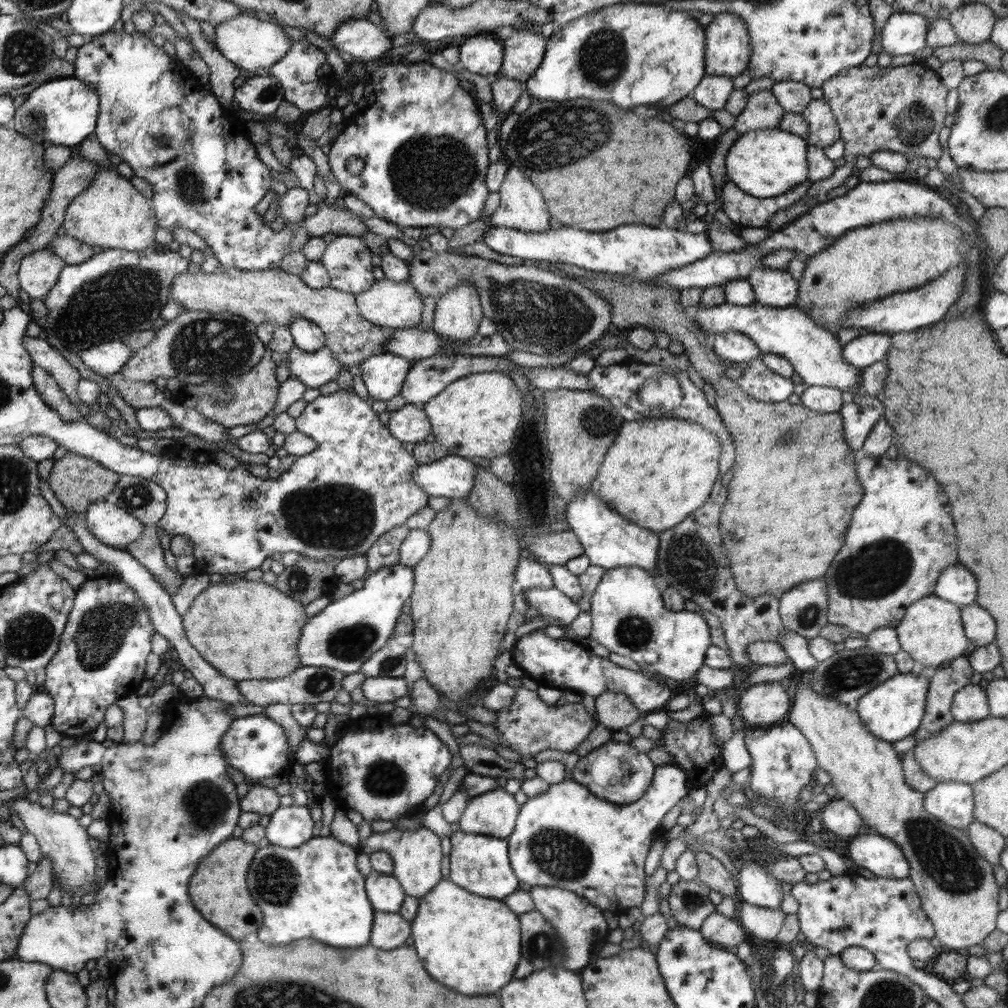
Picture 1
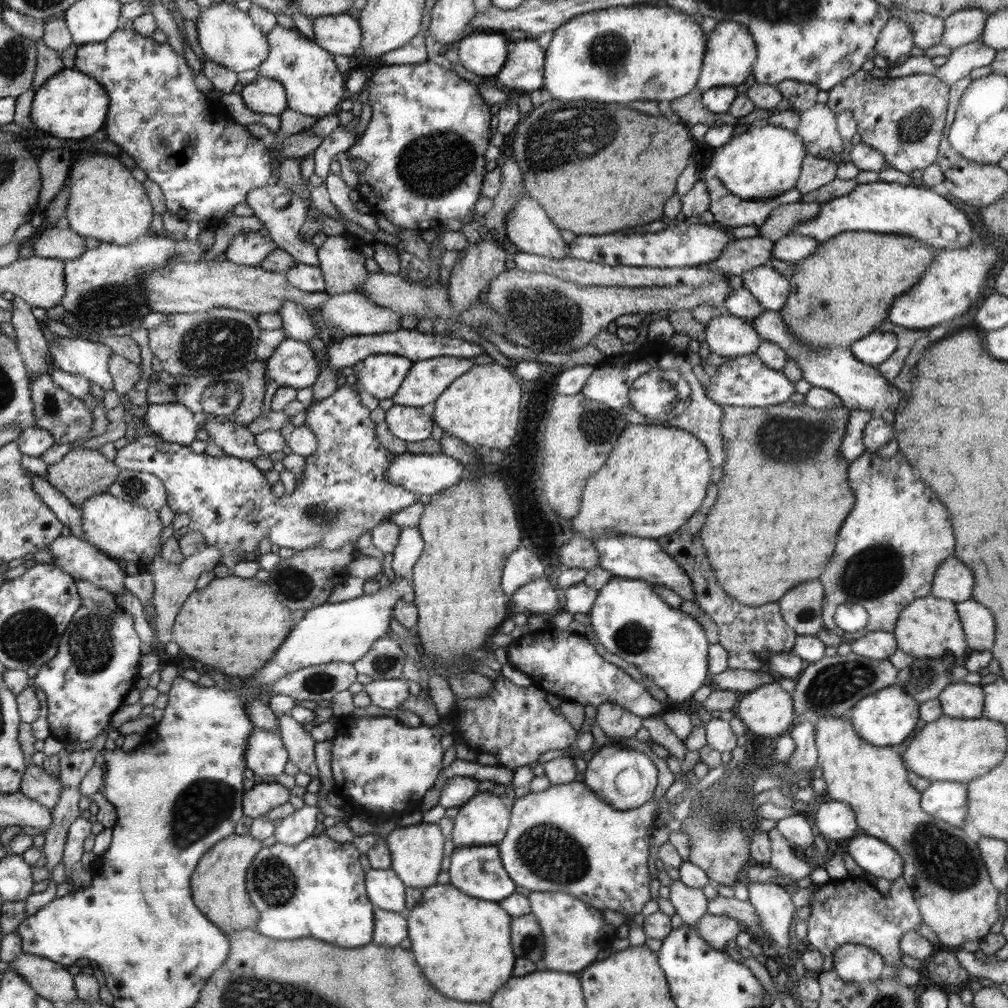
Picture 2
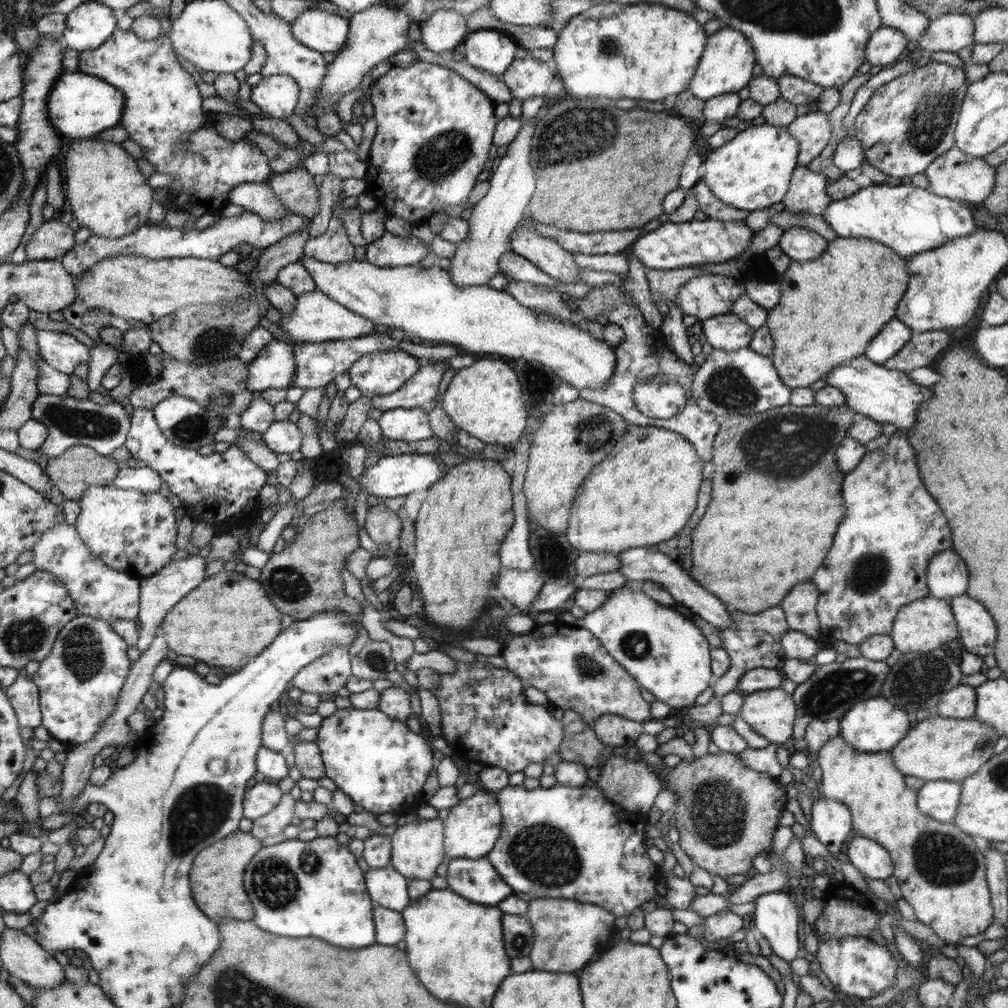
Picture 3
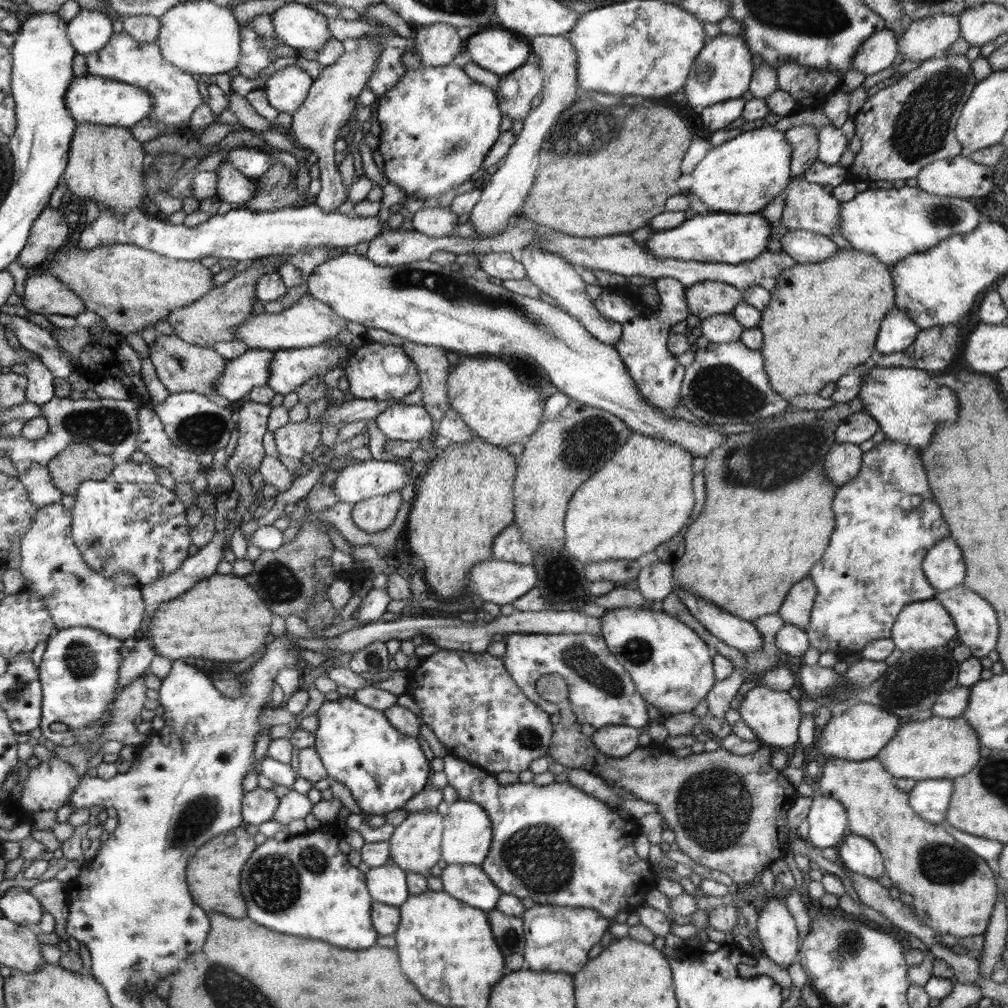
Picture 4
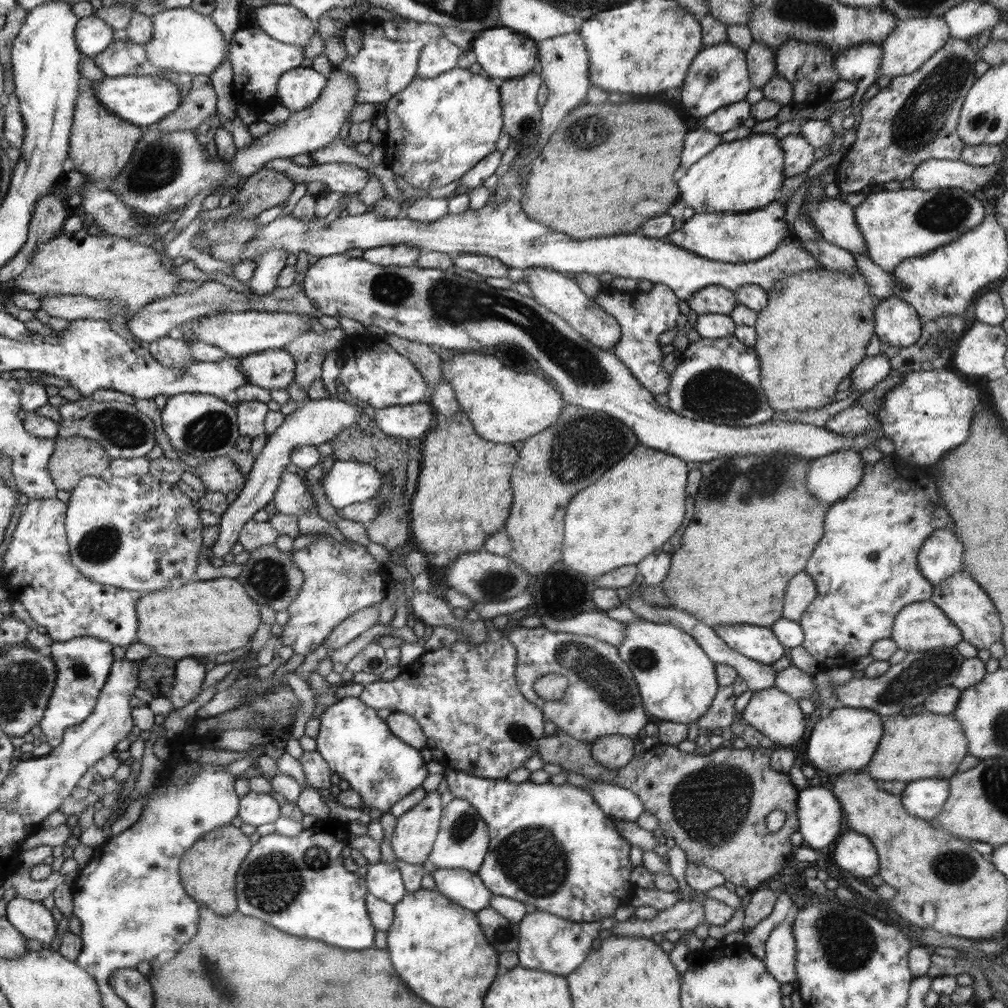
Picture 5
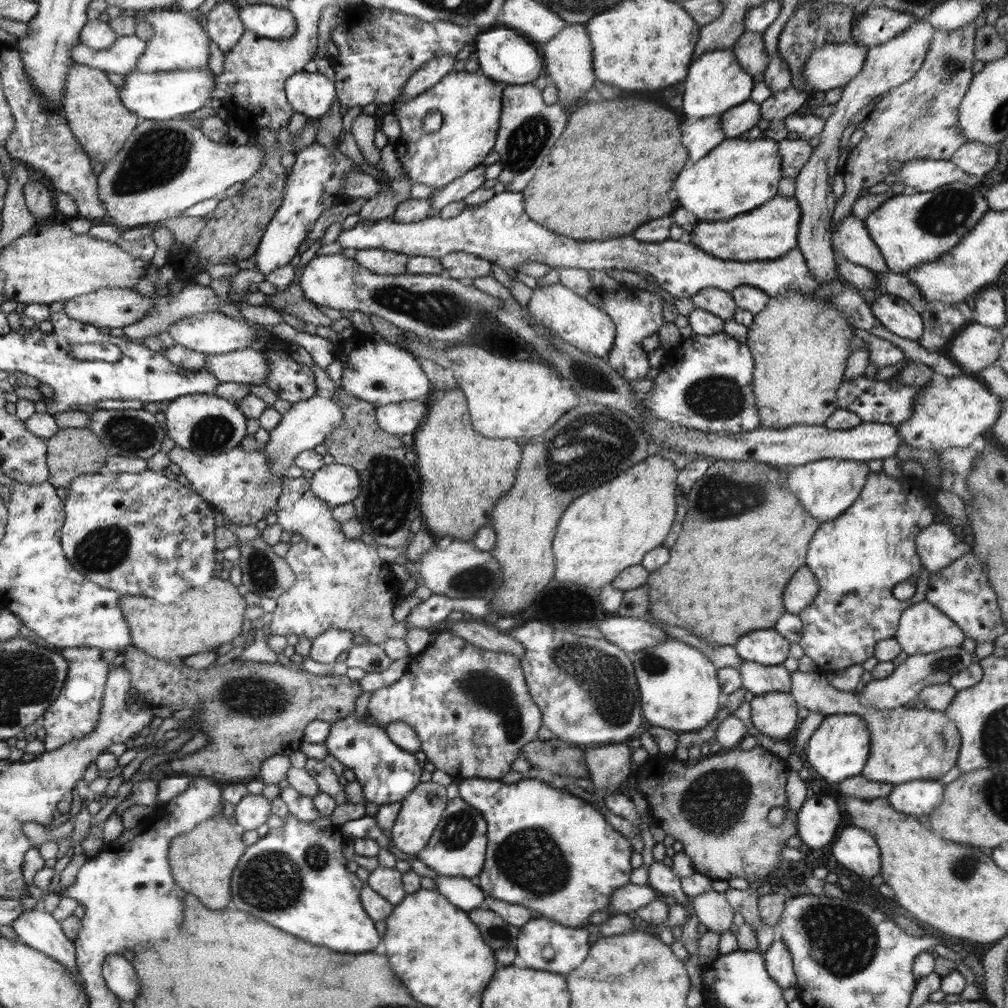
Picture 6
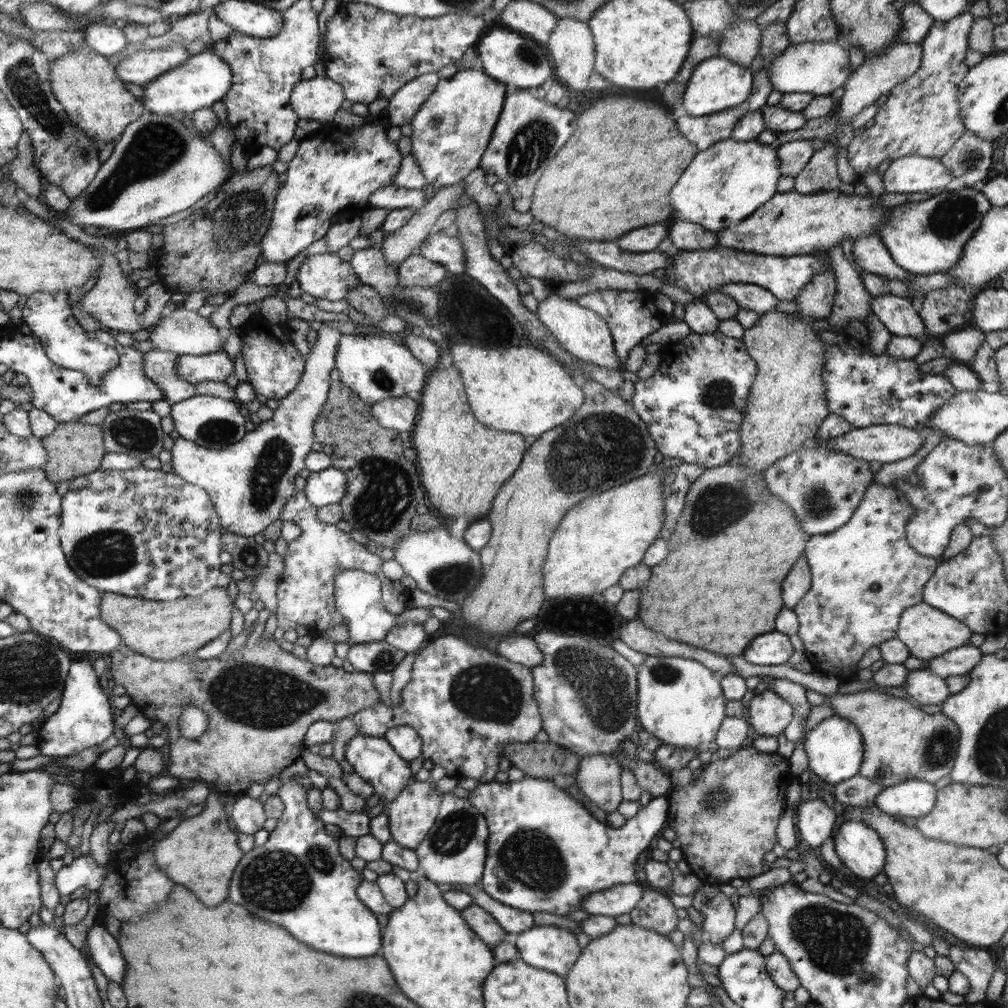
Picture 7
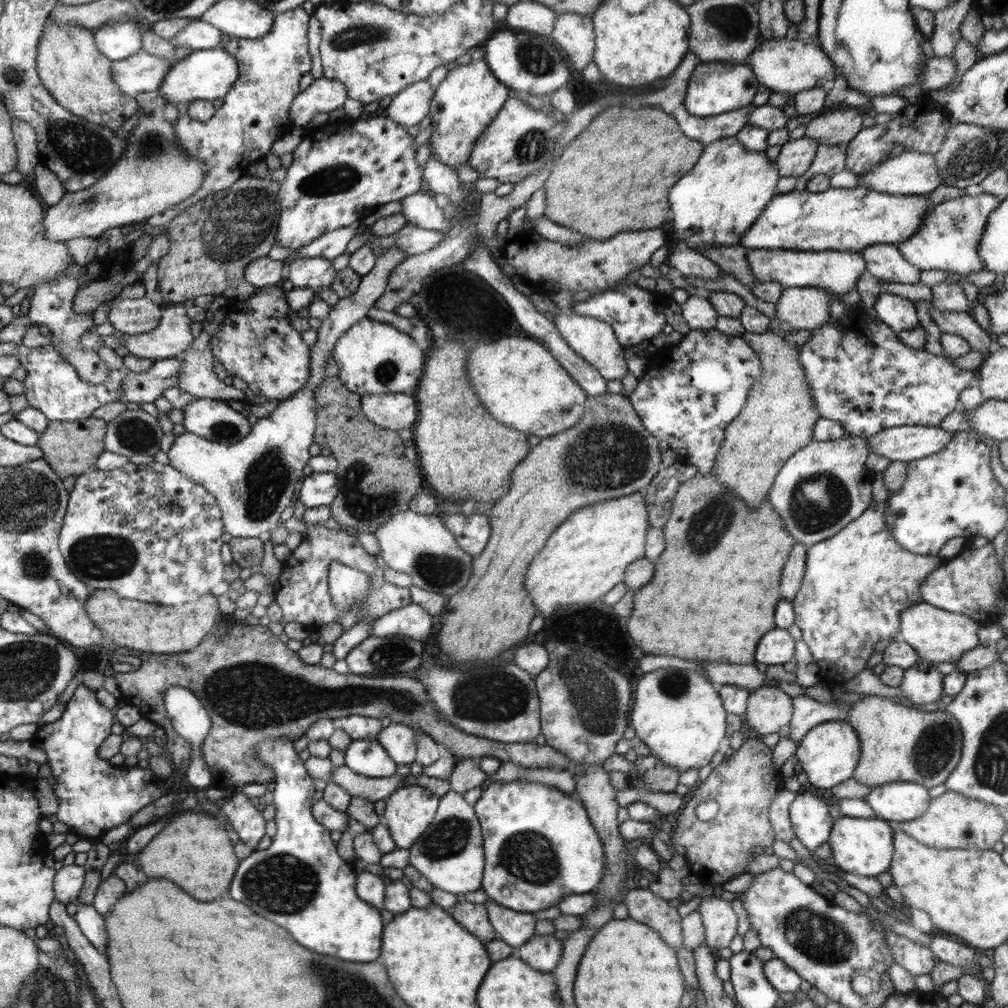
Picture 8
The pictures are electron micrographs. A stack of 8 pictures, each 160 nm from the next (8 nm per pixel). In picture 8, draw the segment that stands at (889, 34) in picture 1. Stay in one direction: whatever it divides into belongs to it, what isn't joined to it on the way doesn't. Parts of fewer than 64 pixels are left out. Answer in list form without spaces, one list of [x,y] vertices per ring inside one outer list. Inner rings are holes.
[[[792,35],[762,41],[746,62],[756,75],[760,85],[773,92],[788,92],[795,95],[804,90],[822,88],[828,80],[835,80],[837,72],[831,58],[817,45],[806,44]]]

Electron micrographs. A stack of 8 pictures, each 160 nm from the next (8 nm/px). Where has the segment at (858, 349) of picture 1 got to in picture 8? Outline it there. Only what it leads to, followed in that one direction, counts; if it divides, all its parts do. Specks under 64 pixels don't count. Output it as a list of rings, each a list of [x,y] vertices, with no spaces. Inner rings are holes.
[[[882,293],[874,304],[876,316],[894,332],[912,330],[919,325],[914,303],[894,294]]]

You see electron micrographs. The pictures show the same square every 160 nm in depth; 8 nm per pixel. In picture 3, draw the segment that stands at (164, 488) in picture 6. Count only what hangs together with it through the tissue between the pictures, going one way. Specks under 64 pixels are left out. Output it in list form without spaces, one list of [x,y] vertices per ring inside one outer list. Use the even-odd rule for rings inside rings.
[[[90,486],[77,502],[80,513],[76,519],[77,533],[114,570],[126,571],[134,578],[145,579],[162,566],[170,564],[176,548],[176,510],[159,492],[142,494],[121,487]]]

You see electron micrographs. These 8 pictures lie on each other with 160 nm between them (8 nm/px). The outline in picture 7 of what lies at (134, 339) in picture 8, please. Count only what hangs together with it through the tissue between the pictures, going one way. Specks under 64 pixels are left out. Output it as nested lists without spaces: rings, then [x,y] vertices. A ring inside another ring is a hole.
[[[178,305],[174,310],[165,307],[164,316],[154,327],[154,331],[148,339],[153,342],[155,348],[162,352],[172,352],[178,356],[202,356],[217,352],[218,348],[223,348],[225,342],[220,337],[220,329],[210,323],[208,317],[201,316],[198,311],[185,309],[183,305]]]

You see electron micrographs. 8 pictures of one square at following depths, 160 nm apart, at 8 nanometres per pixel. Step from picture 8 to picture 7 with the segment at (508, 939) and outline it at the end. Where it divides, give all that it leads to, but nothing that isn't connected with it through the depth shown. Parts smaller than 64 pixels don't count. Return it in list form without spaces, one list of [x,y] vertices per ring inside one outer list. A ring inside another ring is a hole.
[[[480,883],[476,885],[454,884],[454,888],[457,891],[470,894],[474,903],[492,914],[495,921],[500,924],[507,933],[521,935],[524,931],[530,930],[530,928],[535,925],[531,912],[518,910],[503,902],[498,902],[498,900],[492,898],[482,888]]]

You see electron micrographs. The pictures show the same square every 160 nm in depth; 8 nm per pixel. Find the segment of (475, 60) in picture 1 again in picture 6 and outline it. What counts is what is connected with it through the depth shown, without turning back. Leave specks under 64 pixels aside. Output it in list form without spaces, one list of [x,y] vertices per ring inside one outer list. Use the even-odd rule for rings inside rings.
[[[492,28],[488,32],[480,32],[473,41],[475,45],[475,54],[478,55],[478,63],[476,70],[482,74],[489,75],[496,82],[503,82],[508,85],[523,85],[532,83],[540,76],[540,72],[544,70],[542,66],[542,58],[538,54],[538,50],[524,40],[522,36],[518,36],[516,32],[512,32],[510,28]]]

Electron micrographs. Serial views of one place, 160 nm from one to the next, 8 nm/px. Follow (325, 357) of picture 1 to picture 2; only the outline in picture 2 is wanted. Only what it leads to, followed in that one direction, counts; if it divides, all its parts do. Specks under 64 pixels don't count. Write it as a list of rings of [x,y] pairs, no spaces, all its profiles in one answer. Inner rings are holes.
[[[287,337],[266,361],[264,375],[280,387],[308,388],[318,378],[318,363],[310,345]]]

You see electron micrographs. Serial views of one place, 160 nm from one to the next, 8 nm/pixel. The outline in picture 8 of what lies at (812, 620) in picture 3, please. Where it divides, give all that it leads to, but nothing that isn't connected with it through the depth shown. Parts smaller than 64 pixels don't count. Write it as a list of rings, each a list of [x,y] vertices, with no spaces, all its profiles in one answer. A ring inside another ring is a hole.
[[[796,543],[788,555],[780,580],[781,598],[791,601],[800,590],[805,573],[806,553],[809,545]]]

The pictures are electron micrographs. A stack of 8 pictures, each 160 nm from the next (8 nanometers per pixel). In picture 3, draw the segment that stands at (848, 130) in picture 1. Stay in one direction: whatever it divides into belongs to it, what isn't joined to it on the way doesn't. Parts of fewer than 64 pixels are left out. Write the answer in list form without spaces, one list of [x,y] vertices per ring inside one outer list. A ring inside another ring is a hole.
[[[930,61],[876,88],[854,124],[866,160],[888,177],[924,173],[937,156],[955,145],[955,126],[967,86],[964,69]]]

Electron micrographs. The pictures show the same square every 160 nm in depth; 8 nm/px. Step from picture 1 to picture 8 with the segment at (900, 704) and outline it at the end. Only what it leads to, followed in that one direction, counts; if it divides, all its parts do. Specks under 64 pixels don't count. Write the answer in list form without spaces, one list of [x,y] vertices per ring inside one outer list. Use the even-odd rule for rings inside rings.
[[[836,720],[812,728],[800,741],[795,758],[816,788],[832,788],[852,778],[860,753],[860,742],[854,728],[847,720]]]

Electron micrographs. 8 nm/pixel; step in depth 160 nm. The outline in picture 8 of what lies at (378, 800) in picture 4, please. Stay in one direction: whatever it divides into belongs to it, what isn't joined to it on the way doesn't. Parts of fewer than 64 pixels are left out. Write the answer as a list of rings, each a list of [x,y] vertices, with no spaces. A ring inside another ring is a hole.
[[[373,739],[352,740],[344,751],[345,764],[352,772],[368,778],[390,778],[396,775],[396,765],[382,743]]]

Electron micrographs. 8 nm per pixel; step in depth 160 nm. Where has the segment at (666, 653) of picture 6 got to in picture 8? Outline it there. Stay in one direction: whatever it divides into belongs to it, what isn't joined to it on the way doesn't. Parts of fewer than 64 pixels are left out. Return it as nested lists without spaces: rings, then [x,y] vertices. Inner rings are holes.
[[[660,668],[640,678],[628,716],[630,726],[664,766],[678,772],[707,766],[726,737],[728,713],[717,686],[705,673],[678,668]]]

